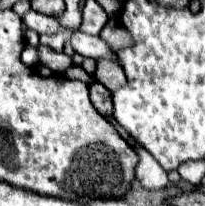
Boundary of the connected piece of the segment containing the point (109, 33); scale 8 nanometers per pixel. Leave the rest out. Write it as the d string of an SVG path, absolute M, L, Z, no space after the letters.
M110 19L110 21L106 23L106 27L100 31L100 37L102 37L114 51L120 51L122 47L130 47L130 43L132 43L130 35L126 35L126 29L124 29L122 23L116 21L116 19Z

